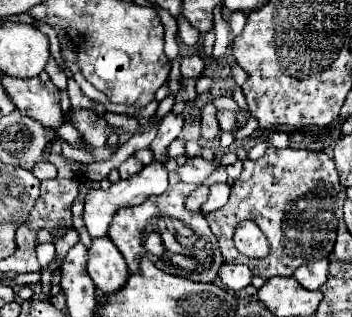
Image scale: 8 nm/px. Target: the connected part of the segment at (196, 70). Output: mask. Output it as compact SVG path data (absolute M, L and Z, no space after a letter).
M200 55L184 57L182 63L180 63L180 71L182 71L182 77L198 79L202 75L202 71L204 71L204 59Z

